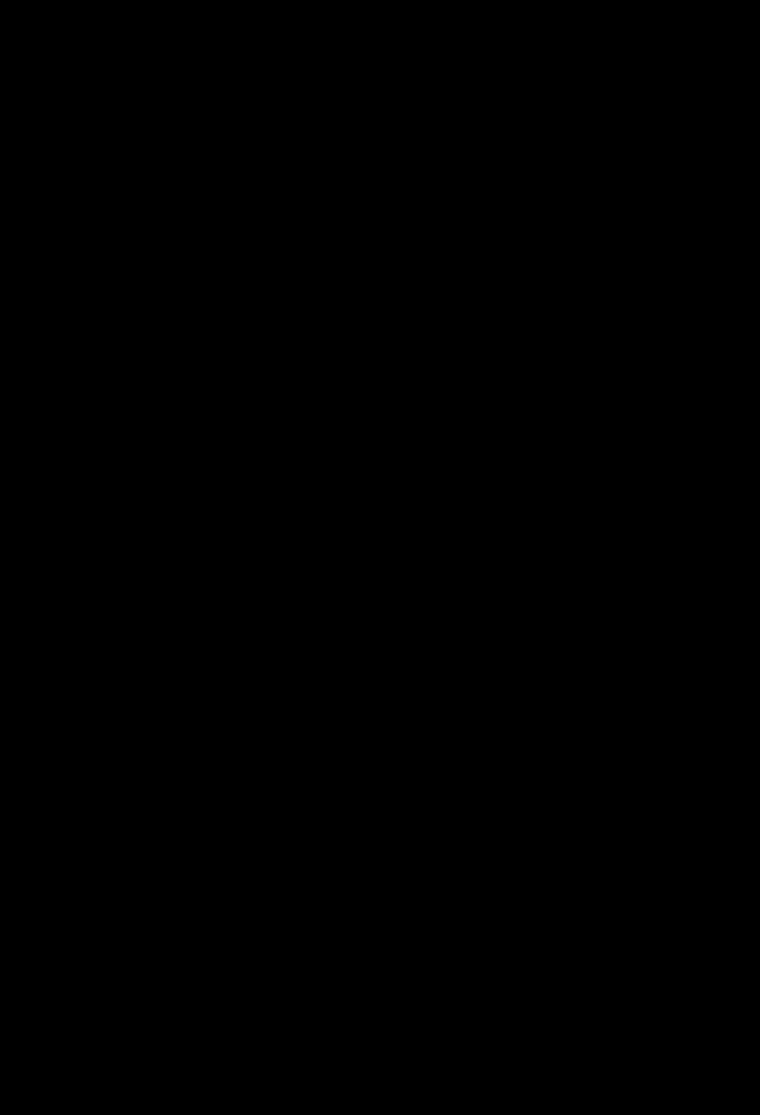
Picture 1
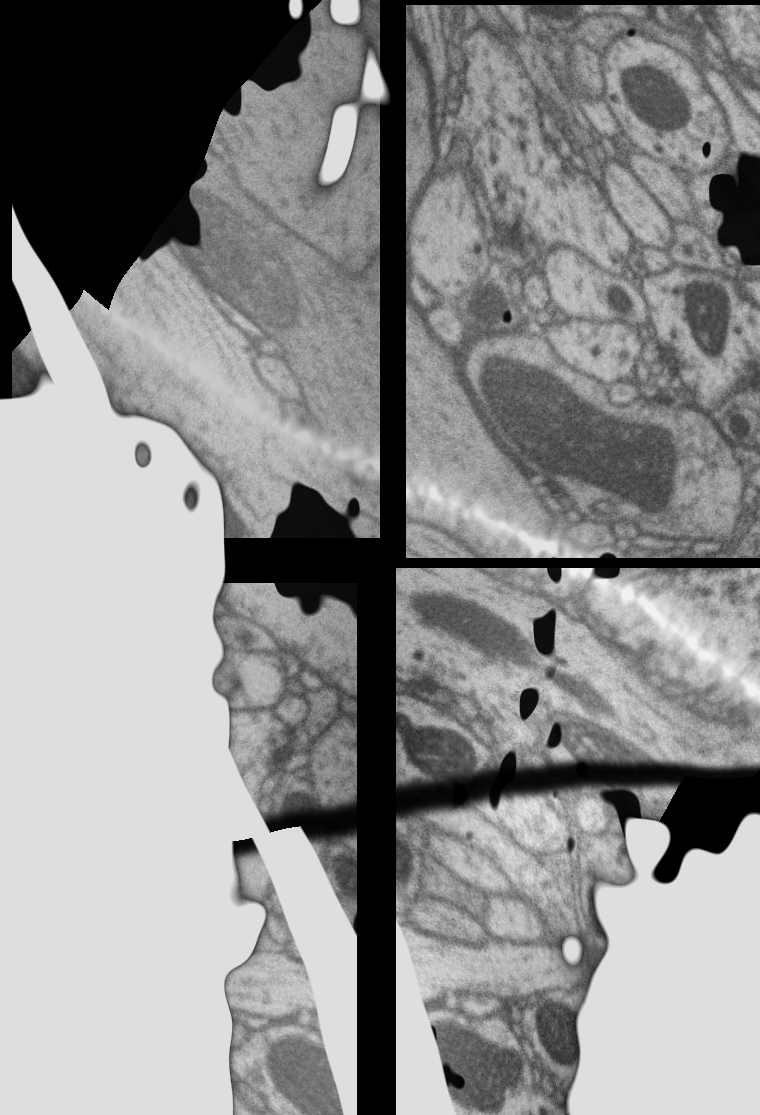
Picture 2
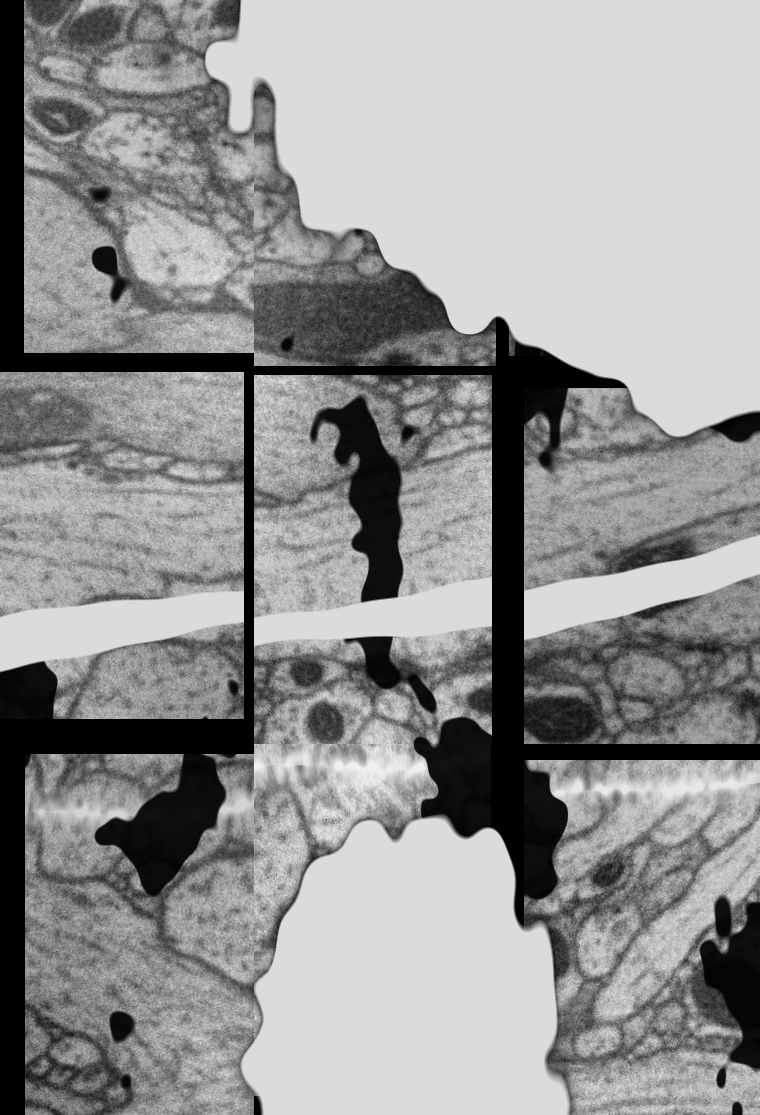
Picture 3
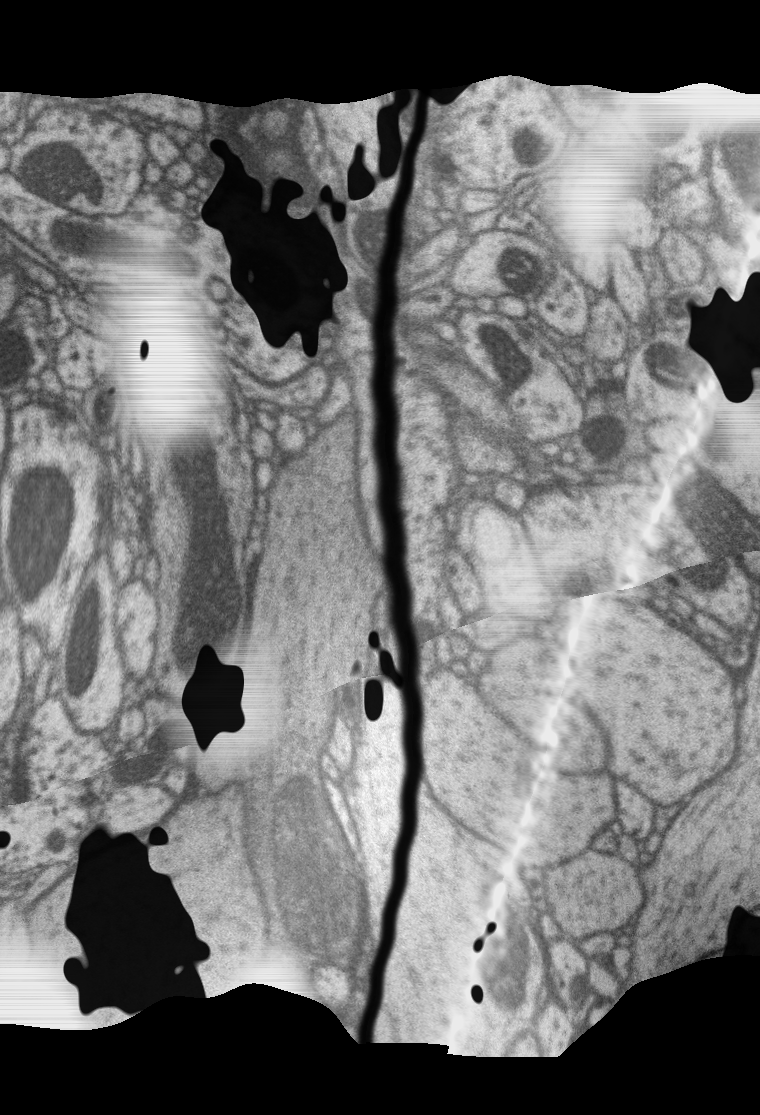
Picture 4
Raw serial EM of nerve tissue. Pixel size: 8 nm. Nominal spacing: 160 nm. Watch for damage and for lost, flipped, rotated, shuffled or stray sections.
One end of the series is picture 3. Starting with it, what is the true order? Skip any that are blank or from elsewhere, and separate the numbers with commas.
3, 2, 4

